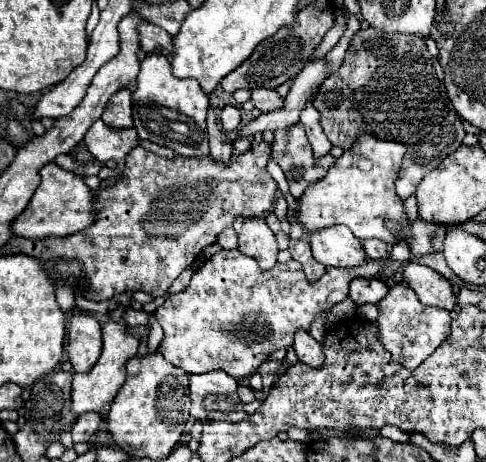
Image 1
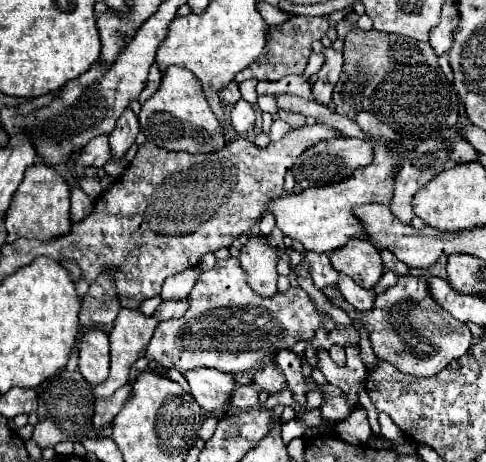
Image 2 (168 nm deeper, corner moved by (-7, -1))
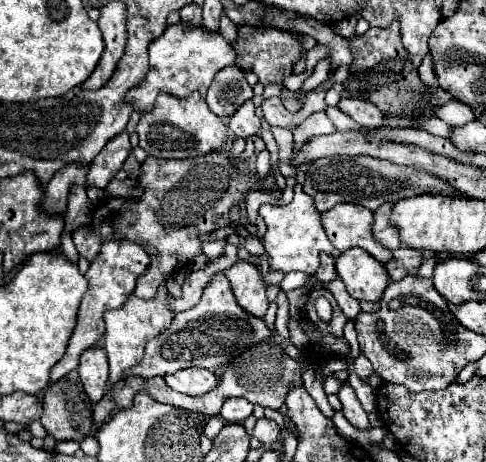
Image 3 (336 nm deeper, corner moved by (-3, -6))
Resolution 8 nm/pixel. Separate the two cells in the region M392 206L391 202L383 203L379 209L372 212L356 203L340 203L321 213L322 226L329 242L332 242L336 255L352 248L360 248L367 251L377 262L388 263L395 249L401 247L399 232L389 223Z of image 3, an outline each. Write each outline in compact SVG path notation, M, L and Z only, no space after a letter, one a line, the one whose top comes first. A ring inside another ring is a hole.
M383 203L379 209L373 211L372 235L380 246L390 251L401 247L399 232L389 223L389 215L393 204Z
M340 203L321 213L322 226L336 255L360 248L377 262L388 263L393 251L380 246L373 238L373 216L372 211L356 203Z

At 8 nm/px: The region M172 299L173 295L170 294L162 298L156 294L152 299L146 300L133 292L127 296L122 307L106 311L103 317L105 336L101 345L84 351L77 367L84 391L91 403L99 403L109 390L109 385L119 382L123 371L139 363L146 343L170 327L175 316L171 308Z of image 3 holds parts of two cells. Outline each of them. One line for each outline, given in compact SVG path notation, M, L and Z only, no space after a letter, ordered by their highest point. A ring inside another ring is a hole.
M134 292L127 296L124 305L119 309L106 311L104 315L105 336L102 338L102 347L105 349L109 362L109 384L121 380L123 371L134 367L142 359L148 341L166 331L174 320L175 312L172 311L171 301L173 295L167 294L160 298L155 295L146 300Z
M102 345L92 347L80 355L77 367L86 396L93 404L109 390L109 362Z

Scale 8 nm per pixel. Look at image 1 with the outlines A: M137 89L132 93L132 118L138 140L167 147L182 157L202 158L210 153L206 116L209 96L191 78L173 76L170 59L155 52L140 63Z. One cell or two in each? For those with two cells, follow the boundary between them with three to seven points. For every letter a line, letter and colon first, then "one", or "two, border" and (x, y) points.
A: one

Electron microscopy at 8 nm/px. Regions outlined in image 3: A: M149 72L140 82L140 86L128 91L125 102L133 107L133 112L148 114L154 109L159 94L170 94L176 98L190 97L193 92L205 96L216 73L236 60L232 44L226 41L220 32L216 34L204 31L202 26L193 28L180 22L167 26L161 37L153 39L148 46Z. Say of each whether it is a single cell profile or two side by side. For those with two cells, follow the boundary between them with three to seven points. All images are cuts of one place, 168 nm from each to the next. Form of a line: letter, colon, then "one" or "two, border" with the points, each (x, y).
A: one

